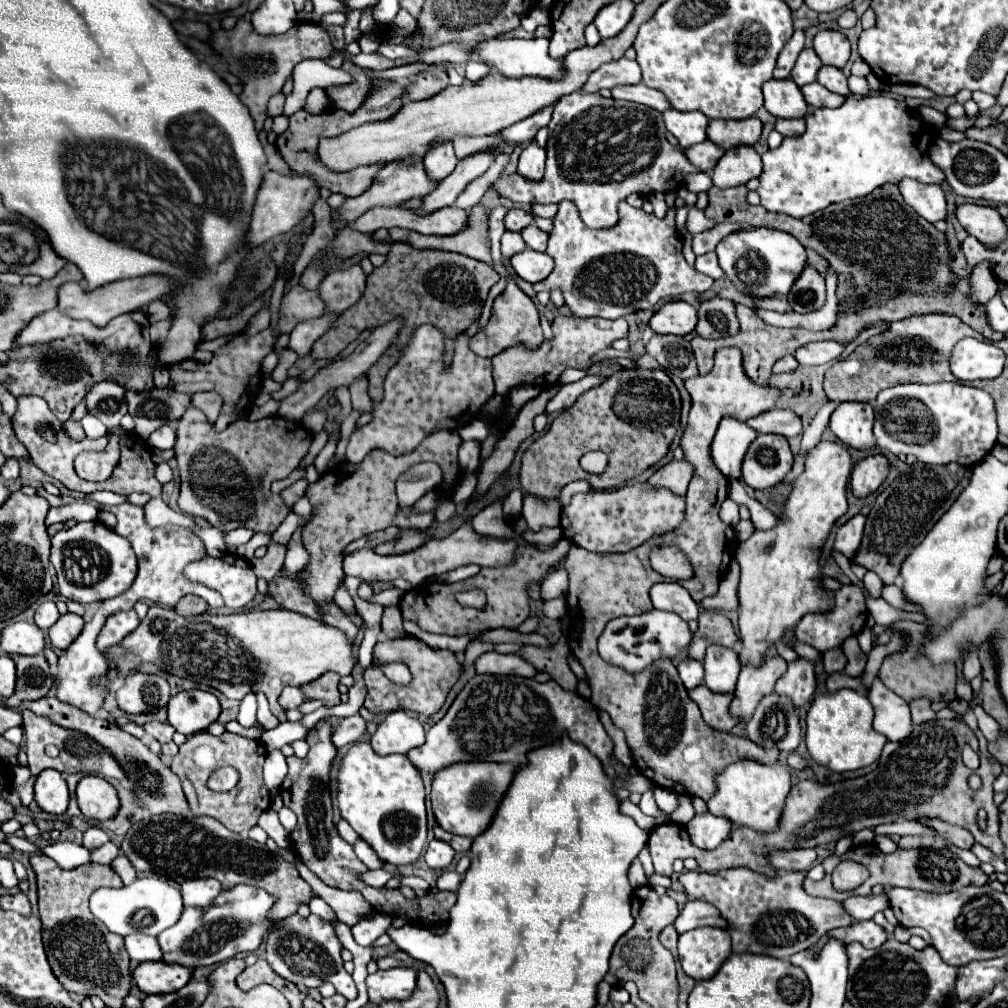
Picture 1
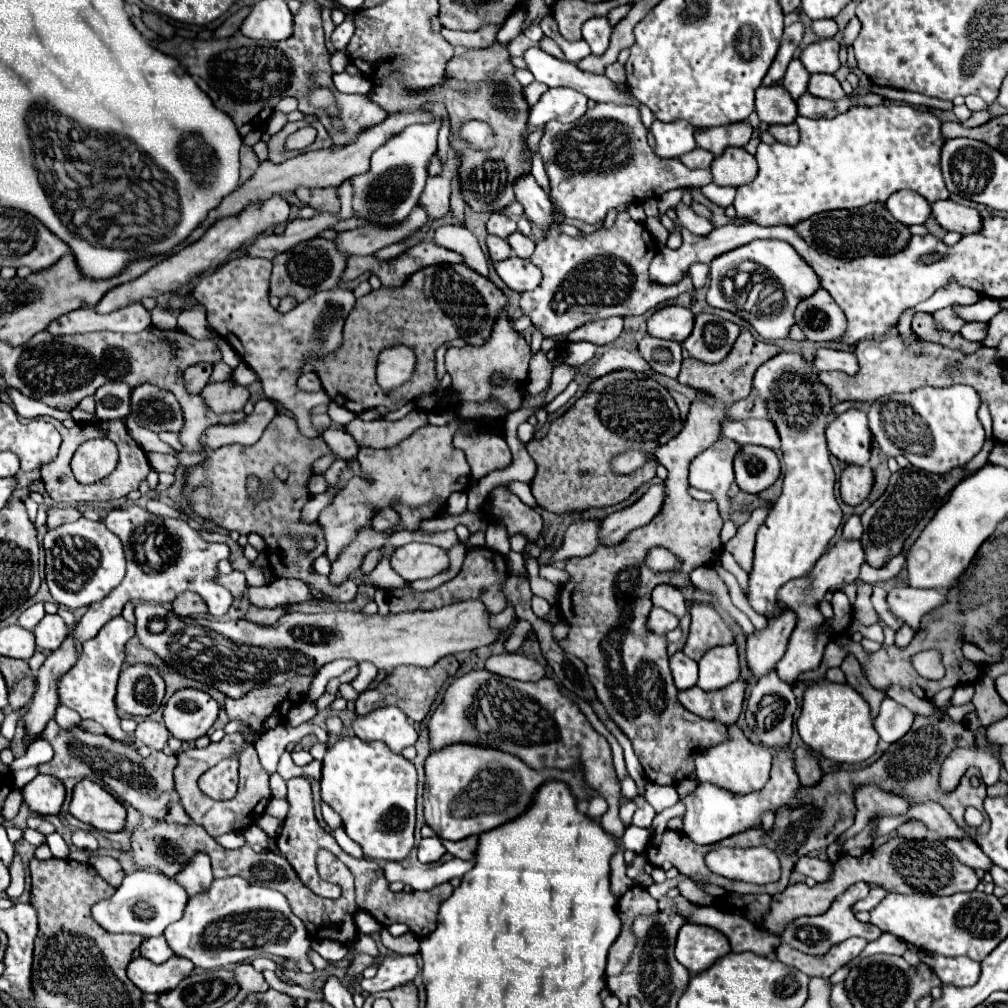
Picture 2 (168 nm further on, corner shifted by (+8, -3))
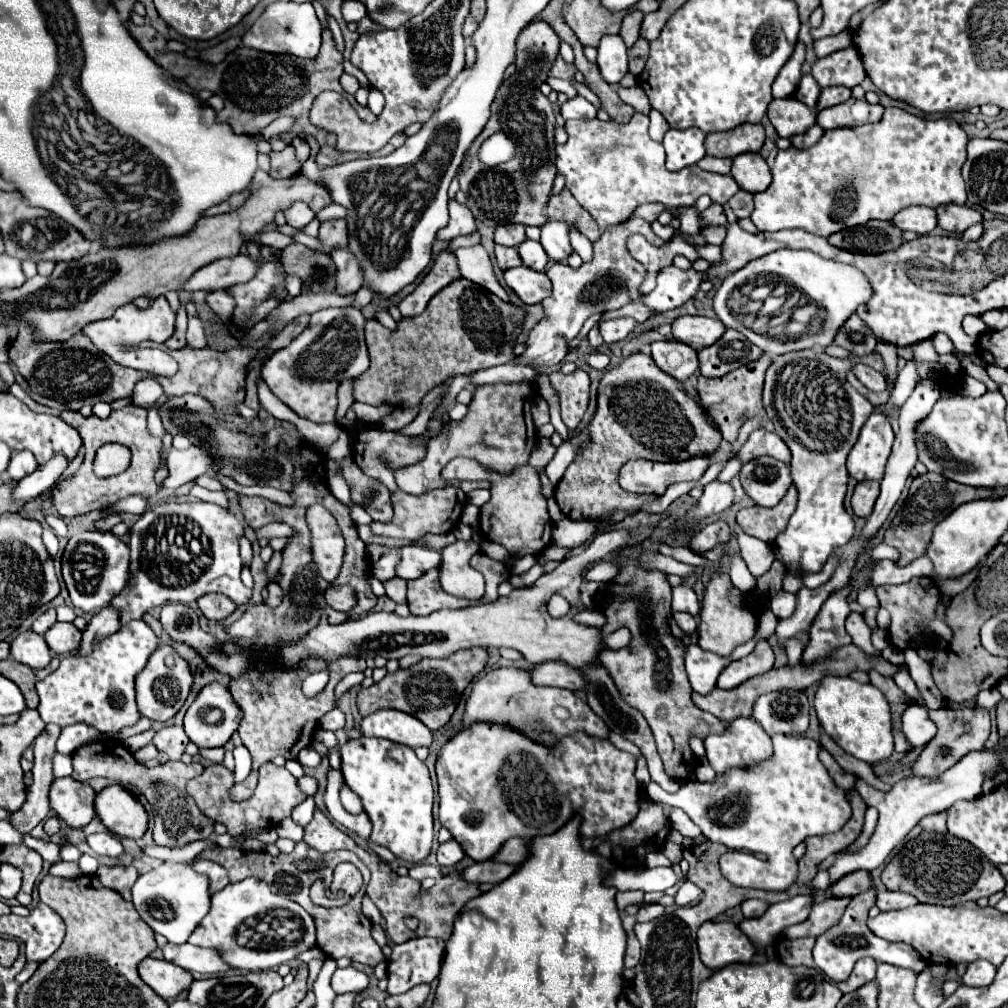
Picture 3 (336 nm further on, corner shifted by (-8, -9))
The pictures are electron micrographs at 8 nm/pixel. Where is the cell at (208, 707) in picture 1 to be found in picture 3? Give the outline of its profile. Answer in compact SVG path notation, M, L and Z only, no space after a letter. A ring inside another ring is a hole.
M212 682L212 684L208 684L200 690L200 694L192 702L192 706L186 710L184 730L190 738L190 742L194 742L198 748L216 748L216 746L224 746L230 740L230 736L238 728L240 718L242 718L242 712L236 706L234 698L230 696L228 688L222 686L222 684Z

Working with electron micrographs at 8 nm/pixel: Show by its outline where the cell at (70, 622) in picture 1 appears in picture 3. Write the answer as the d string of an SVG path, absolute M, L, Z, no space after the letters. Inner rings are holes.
M56 622L52 630L44 634L44 638L54 654L70 654L80 646L80 630L66 622Z

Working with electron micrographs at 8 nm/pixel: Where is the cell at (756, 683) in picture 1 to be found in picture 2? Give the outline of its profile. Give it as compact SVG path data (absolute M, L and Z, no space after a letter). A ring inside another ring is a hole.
M784 610L782 614L768 618L766 630L758 630L748 636L746 660L756 678L768 674L768 670L772 670L784 656L794 626L796 614L792 610Z

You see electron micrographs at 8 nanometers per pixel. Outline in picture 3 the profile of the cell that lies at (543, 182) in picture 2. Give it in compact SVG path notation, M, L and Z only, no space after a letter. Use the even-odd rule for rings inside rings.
M576 224L570 226L570 242L572 242L572 248L582 256L584 262L592 258L592 242L584 234L580 234Z

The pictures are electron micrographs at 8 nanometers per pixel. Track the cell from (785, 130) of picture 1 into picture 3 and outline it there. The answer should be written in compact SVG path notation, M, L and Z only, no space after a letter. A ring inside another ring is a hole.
M814 124L808 132L804 132L800 136L792 136L790 142L792 142L794 148L810 148L810 146L814 146L822 138L822 134L824 134L824 130L818 124Z

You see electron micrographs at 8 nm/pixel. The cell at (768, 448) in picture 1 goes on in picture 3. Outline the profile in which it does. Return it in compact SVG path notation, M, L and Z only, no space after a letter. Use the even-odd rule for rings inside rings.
M762 456L742 466L740 482L746 494L758 506L770 508L776 506L786 490L792 486L792 474L788 464L770 456Z

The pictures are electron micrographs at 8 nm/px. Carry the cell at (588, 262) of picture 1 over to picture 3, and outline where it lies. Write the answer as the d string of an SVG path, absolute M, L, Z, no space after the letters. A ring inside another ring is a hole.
M630 218L622 224L608 226L602 236L594 242L594 256L590 262L582 264L578 270L570 268L568 264L556 262L552 264L546 274L552 280L552 296L542 302L544 306L544 318L534 326L534 330L528 336L528 348L524 354L516 360L518 364L534 364L534 366L554 366L568 354L568 344L580 334L582 324L592 314L604 314L610 310L618 310L626 306L628 302L634 302L640 298L640 284L646 280L646 268L632 258L632 254L626 248L626 240L632 234L642 234L650 244L660 246L662 240L652 232L650 222L640 218Z

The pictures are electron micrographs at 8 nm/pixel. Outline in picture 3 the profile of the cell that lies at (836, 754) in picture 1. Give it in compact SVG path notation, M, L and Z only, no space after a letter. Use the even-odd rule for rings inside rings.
M828 676L820 682L814 708L820 720L822 730L848 754L868 764L886 760L894 752L894 738L892 738L892 722L890 722L890 708L872 684L858 684L852 678L838 678Z

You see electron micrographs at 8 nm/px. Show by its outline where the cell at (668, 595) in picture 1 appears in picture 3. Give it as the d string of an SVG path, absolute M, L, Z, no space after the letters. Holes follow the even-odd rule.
M684 584L672 588L672 610L688 612L688 614L696 616L700 612L700 602L698 602L696 592Z

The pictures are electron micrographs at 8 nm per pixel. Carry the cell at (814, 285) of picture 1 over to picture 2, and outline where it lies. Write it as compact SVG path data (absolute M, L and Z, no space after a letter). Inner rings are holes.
M826 290L798 304L796 324L814 342L840 342L846 334L846 316Z

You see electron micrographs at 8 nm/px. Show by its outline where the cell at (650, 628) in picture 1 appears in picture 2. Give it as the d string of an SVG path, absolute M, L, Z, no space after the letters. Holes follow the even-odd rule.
M652 608L650 618L648 618L650 630L656 634L666 634L668 630L674 630L678 626L678 620L674 614L666 612L664 608Z

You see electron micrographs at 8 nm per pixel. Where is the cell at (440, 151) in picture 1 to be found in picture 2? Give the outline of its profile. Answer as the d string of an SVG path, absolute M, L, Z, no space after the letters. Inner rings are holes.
M428 176L420 206L426 210L430 220L444 218L450 212L450 180L442 176Z

